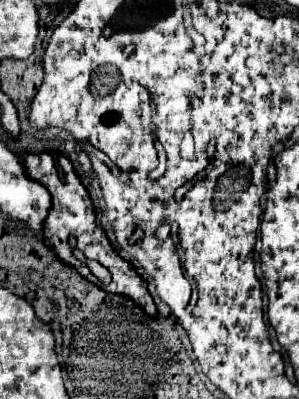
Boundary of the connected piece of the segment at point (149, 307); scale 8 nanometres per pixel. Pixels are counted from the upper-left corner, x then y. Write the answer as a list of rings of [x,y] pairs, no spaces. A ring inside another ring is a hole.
[[[41,151],[35,155],[21,153],[21,163],[25,167],[27,177],[37,179],[43,187],[47,187],[47,191],[51,195],[51,209],[49,209],[49,215],[45,219],[45,239],[57,251],[57,255],[67,265],[81,271],[83,277],[87,277],[89,281],[93,281],[101,289],[105,289],[109,293],[123,293],[125,297],[133,299],[147,315],[155,317],[157,311],[155,311],[155,303],[147,291],[147,283],[139,277],[139,273],[135,271],[135,267],[131,263],[127,263],[123,257],[117,255],[117,251],[111,247],[109,239],[105,237],[103,229],[97,225],[93,203],[89,199],[87,189],[81,185],[79,177],[73,169],[73,163],[65,155],[55,153],[55,157],[53,157],[47,151]],[[89,261],[97,261],[99,265],[103,265],[109,271],[111,281],[105,283],[105,281],[97,279],[89,269]]]

